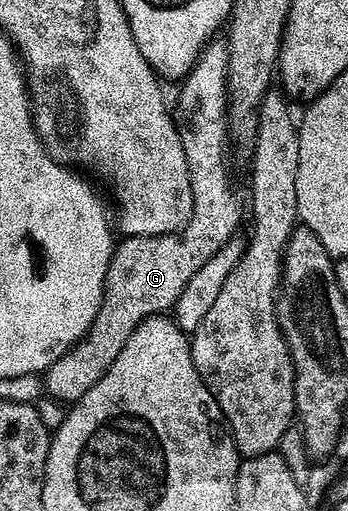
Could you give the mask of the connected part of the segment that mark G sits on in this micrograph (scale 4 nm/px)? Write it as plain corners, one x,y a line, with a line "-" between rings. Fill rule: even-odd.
213,39
204,46
200,57
192,65
192,70
183,78
179,86
180,94
174,101
174,116
176,130
182,139
182,151
186,151
186,167
190,171
190,191
194,195
194,207
188,224
176,233
167,233
157,237
124,237
113,248
110,267
104,280
104,302
100,304
98,315
90,327
88,334
78,344
62,355
43,374
42,380
50,398
57,397
60,401
71,403
82,399
102,375
118,359
118,351
126,347
126,339
134,335
138,323
148,317
155,317
171,310
175,306
178,295
182,295
182,287
190,283
194,271
199,271
208,260
230,238
237,236
240,225
240,197
232,186
232,177
228,174
228,141
230,142
230,126
228,123
228,43
224,39

